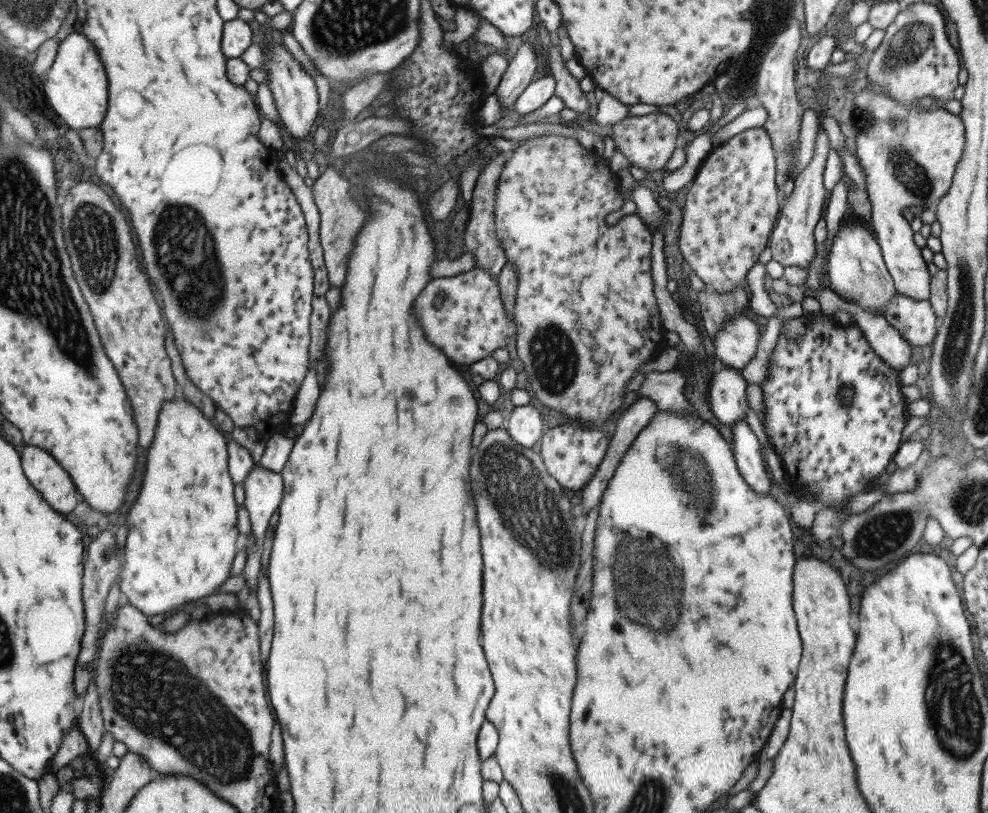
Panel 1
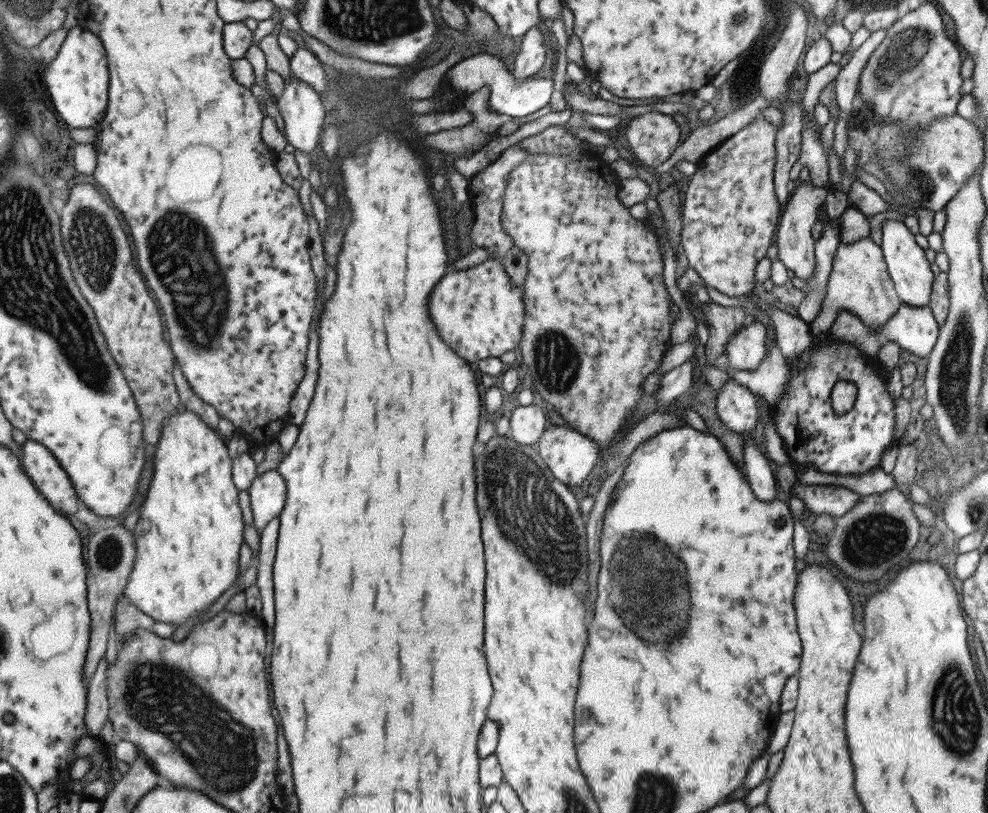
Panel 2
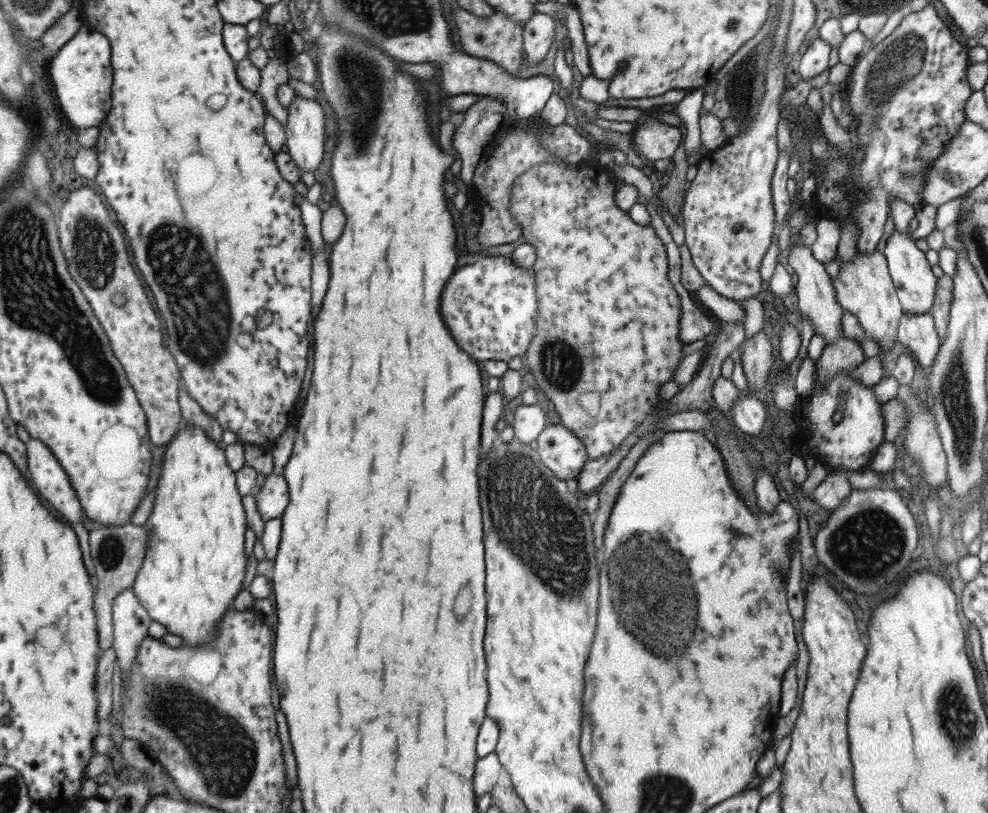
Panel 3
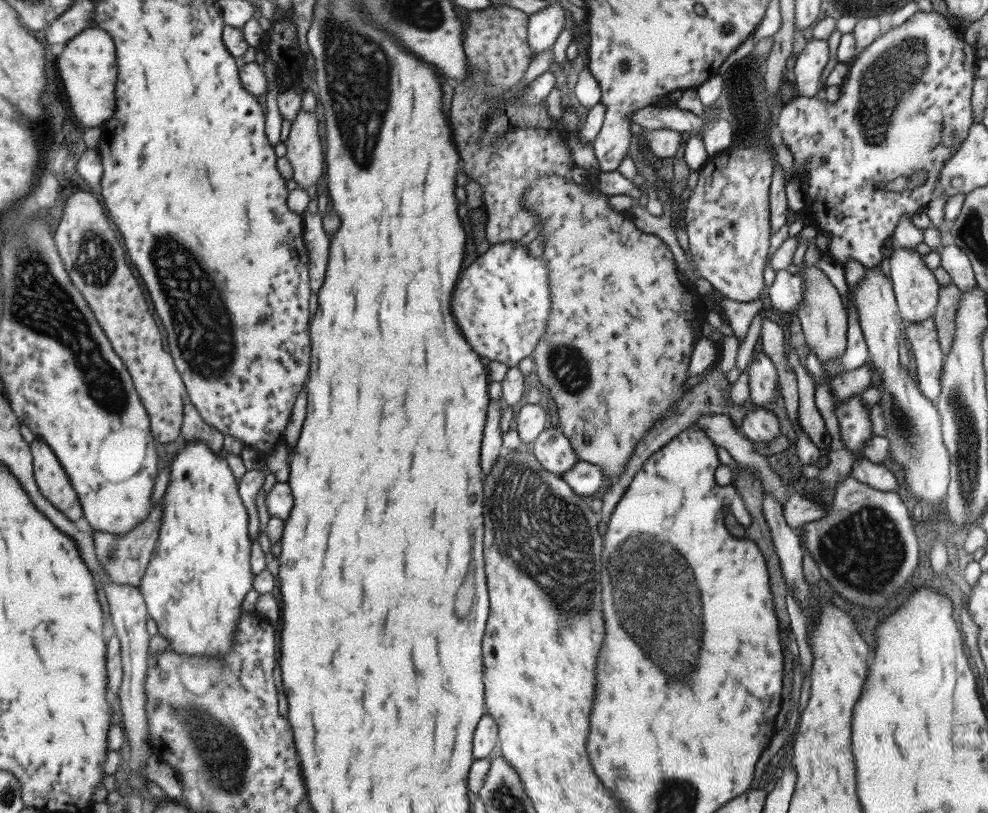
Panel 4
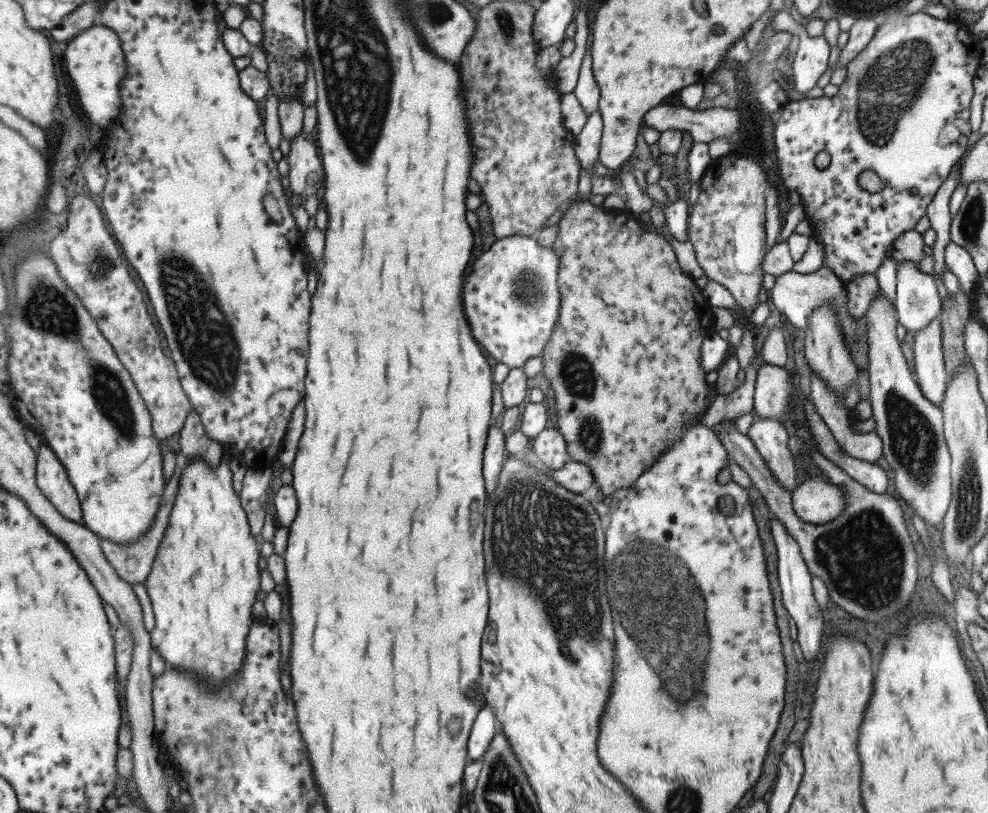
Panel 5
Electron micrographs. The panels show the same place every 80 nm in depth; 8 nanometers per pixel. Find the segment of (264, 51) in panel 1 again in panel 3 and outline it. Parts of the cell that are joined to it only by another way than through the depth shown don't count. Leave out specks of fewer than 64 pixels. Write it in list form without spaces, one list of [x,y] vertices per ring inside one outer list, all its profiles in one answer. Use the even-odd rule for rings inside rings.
[[[295,95],[286,108],[284,144],[300,175],[306,170],[313,172],[323,156],[325,118],[320,102]]]

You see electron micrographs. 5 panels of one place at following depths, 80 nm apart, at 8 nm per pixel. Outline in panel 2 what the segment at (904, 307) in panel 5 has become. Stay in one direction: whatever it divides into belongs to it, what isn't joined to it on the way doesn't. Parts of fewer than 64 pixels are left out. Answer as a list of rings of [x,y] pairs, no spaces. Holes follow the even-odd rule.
[[[885,220],[879,230],[881,230],[880,250],[889,279],[894,284],[896,296],[905,305],[917,308],[928,306],[934,277],[924,256],[924,251],[914,242],[913,234],[905,227],[903,221]]]

